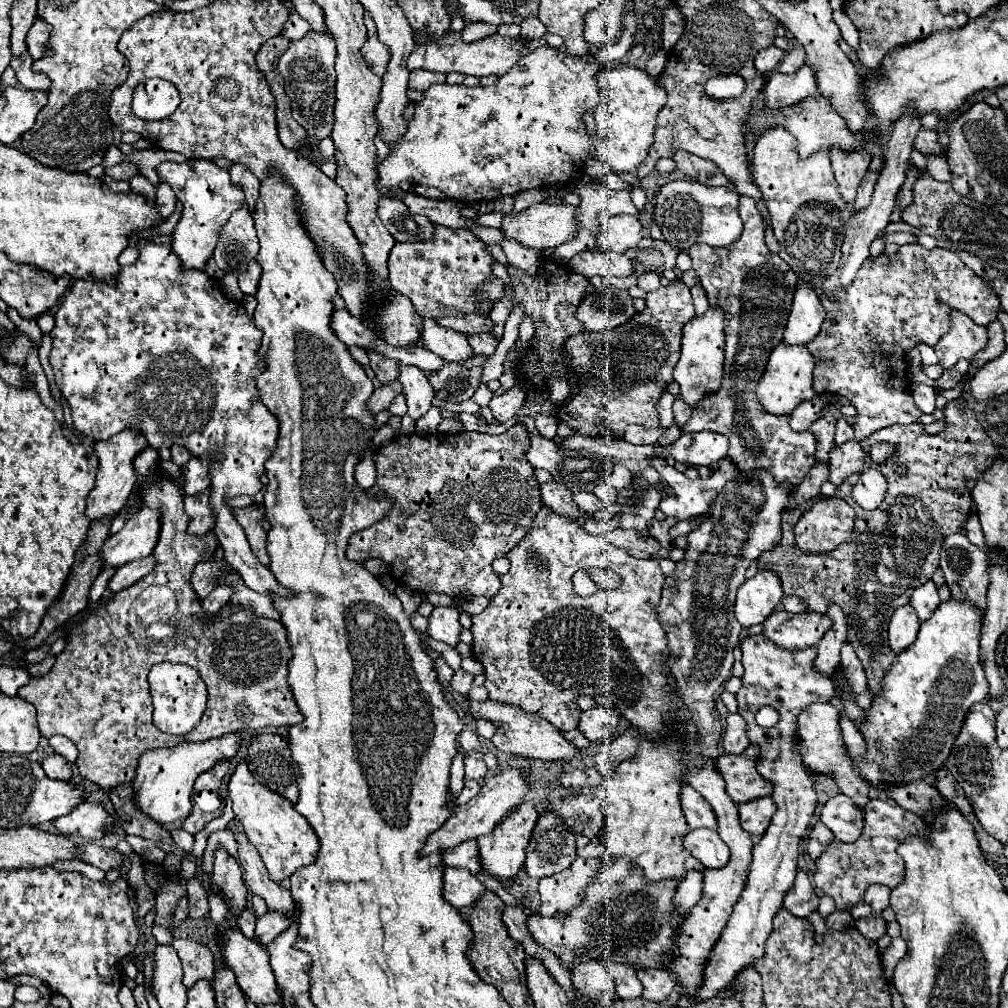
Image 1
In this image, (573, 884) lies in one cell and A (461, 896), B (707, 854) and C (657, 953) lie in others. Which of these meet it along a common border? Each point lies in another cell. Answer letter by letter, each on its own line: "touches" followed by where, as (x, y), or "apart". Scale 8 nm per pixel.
A: apart
B: apart
C: touches (586, 886)

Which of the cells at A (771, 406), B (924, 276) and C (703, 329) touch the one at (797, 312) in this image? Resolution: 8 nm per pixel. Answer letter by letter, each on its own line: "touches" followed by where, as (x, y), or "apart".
A: touches (793, 345)
B: touches (824, 318)
C: apart

